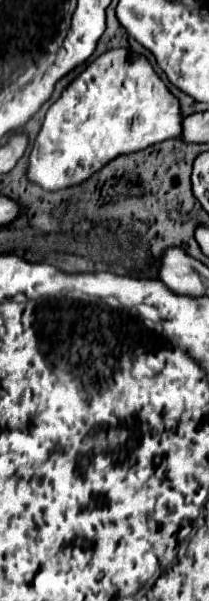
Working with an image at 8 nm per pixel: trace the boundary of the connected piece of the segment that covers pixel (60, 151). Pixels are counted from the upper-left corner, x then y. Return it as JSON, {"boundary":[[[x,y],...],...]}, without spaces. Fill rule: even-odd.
{"boundary":[[[123,47],[93,59],[49,107],[29,159],[29,181],[47,191],[77,185],[115,155],[181,137],[181,105],[151,67],[149,59]]]}

